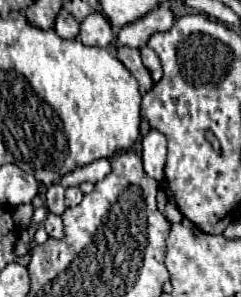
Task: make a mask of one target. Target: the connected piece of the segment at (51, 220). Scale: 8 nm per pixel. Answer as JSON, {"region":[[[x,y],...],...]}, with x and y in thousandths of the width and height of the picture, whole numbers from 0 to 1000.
{"region":[[[199,717],[191,744],[183,744],[183,771],[191,771],[191,785],[199,785],[207,798],[224,798],[224,805],[257,805],[257,798],[266,798],[257,737],[249,737],[241,724],[224,724],[224,717]]]}

